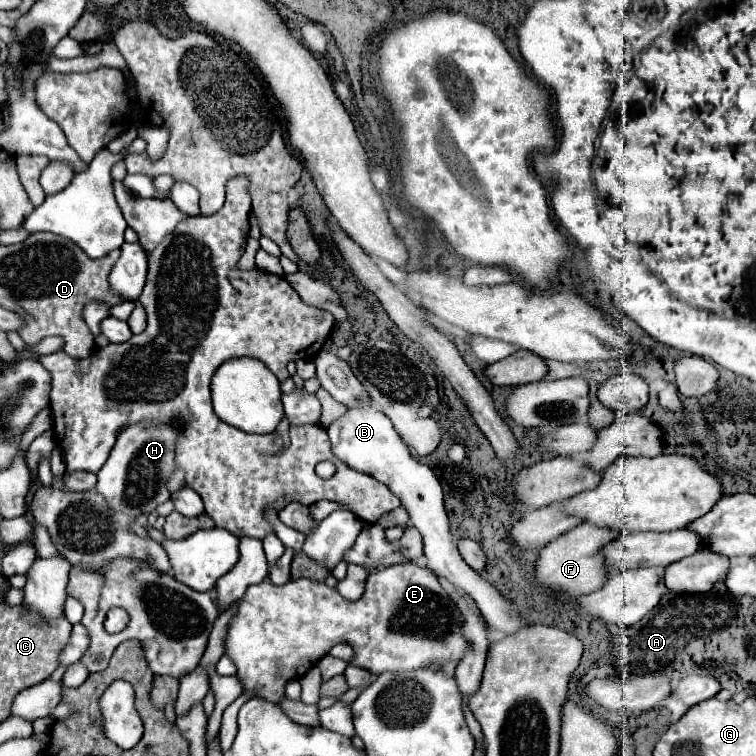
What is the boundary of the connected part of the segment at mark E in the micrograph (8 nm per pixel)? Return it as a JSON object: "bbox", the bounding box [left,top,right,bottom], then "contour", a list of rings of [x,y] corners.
{"bbox":[225,564,467,704],"contour":[[[401,564],[371,572],[365,594],[357,602],[341,598],[341,594],[325,582],[307,578],[291,578],[283,586],[275,586],[267,580],[249,586],[235,618],[229,624],[225,652],[233,658],[237,678],[247,692],[261,700],[279,704],[285,698],[285,686],[307,674],[335,644],[349,644],[355,650],[353,664],[379,676],[387,670],[417,670],[445,660],[459,662],[467,642],[461,636],[461,614],[447,592],[439,586],[437,576],[417,564]]]}

